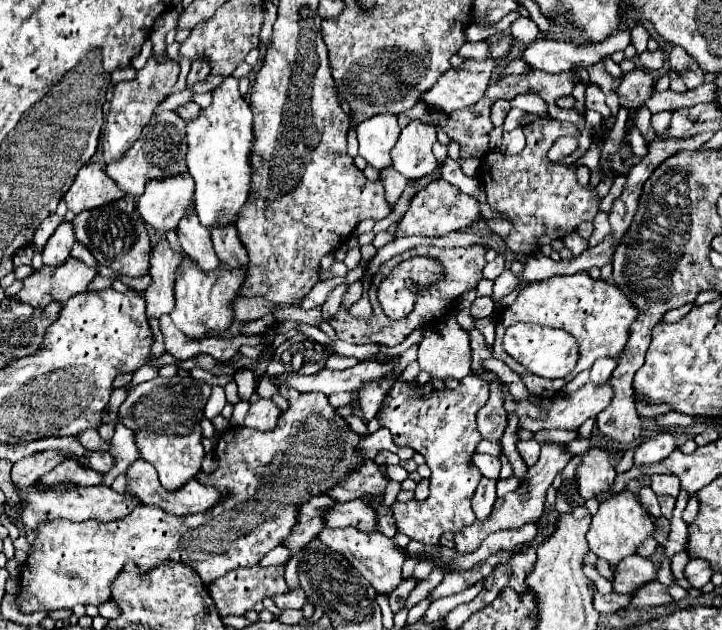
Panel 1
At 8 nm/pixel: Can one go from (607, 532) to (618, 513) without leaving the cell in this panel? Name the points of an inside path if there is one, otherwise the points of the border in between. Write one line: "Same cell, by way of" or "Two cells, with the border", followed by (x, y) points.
Same cell, by way of (612, 521)

